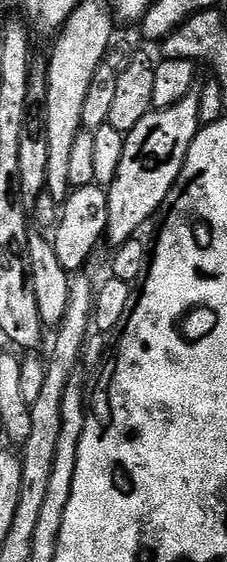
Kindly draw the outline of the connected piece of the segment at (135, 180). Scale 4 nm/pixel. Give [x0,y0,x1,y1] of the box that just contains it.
[106,90,202,246]

